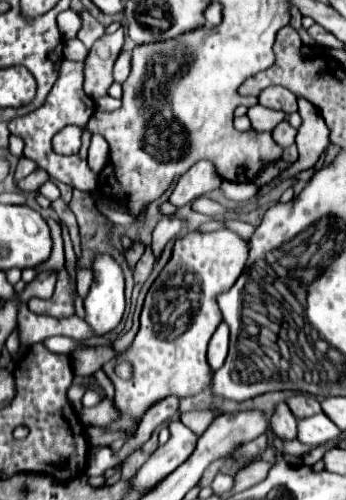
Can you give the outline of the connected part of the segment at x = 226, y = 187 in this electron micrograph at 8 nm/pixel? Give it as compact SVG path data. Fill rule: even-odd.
M223 181L219 189L231 201L249 201L259 191L259 187L255 183L231 183L231 181Z

